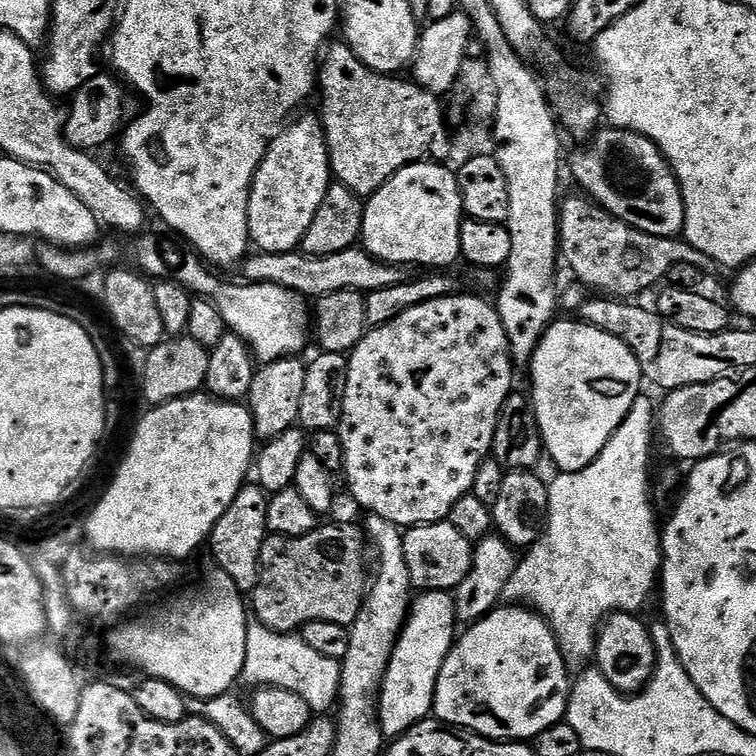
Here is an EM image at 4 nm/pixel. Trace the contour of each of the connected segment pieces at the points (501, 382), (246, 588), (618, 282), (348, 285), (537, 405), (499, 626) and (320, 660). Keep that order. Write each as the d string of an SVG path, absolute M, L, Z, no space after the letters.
M461 294L434 298L430 302L422 302L398 314L398 318L390 322L365 331L363 338L357 342L348 356L344 409L338 429L344 451L342 476L343 479L348 479L348 488L352 491L353 498L365 508L365 513L386 518L386 522L394 522L402 530L447 520L450 510L454 510L454 502L458 502L458 498L471 493L474 486L474 474L478 474L478 466L482 466L482 462L489 459L500 411L506 398L514 390L512 371L514 371L514 365L510 354L510 344L506 338L506 326L502 326L502 318L498 314L495 303L491 299L483 300L480 296Z
M245 482L238 490L234 502L230 502L230 506L226 506L226 514L222 514L222 518L218 518L210 537L212 556L216 559L215 567L230 574L234 586L238 586L238 590L245 594L251 594L258 586L262 546L264 539L270 534L266 526L268 497L269 493L265 492L259 484Z
M575 195L559 205L559 255L586 287L600 291L597 293L607 294L612 298L634 298L634 295L647 288L655 289L667 277L670 266L678 266L678 262L698 267L701 275L706 278L710 276L720 280L728 274L724 264L714 262L709 255L690 246L687 240L675 236L646 234L614 218L591 199Z
M363 247L347 248L338 254L307 256L302 250L294 252L257 251L243 261L243 279L254 284L277 284L294 290L305 298L319 298L338 290L354 290L365 294L382 290L386 286L402 284L406 279L405 269L394 264L375 260Z
M553 320L552 325L540 337L530 365L530 399L536 412L540 436L544 439L544 452L547 459L549 456L557 464L560 472L577 472L590 466L590 462L594 462L594 458L602 454L606 442L610 442L614 430L618 430L618 426L626 419L628 411L642 392L640 363L638 358L634 358L632 351L618 338L594 326L573 320Z
M497 606L484 619L478 620L475 624L471 625L467 631L468 633L465 636L463 633L456 643L453 644L450 654L438 674L436 703L434 705L435 719L442 720L445 724L450 724L457 728L467 728L469 732L475 732L478 736L486 736L490 740L503 740L505 742L531 742L536 739L538 734L542 734L542 730L559 724L565 719L568 710L570 673L560 653L556 636L550 630L548 623L539 614L524 606Z
M252 622L249 623L246 634L246 662L242 680L251 686L291 688L303 690L309 697L324 696L328 688L339 689L340 661L318 654L318 650L306 646L299 634L275 632L265 624Z

